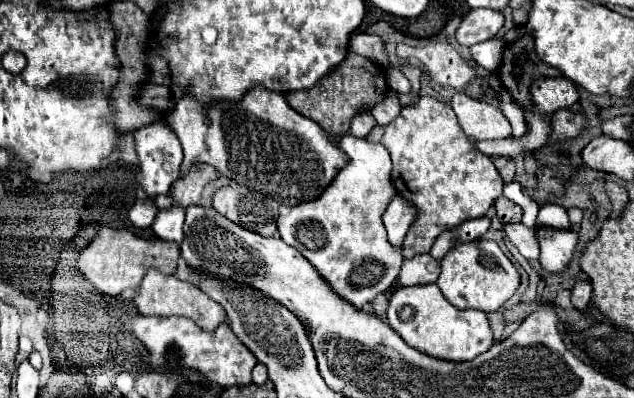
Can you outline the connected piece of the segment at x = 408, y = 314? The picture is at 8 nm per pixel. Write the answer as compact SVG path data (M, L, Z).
M419 285L419 287L399 287L387 309L389 325L421 353L427 353L435 359L445 361L471 361L477 355L485 353L493 345L493 333L489 329L487 315L475 309L457 309L441 293L437 285Z

